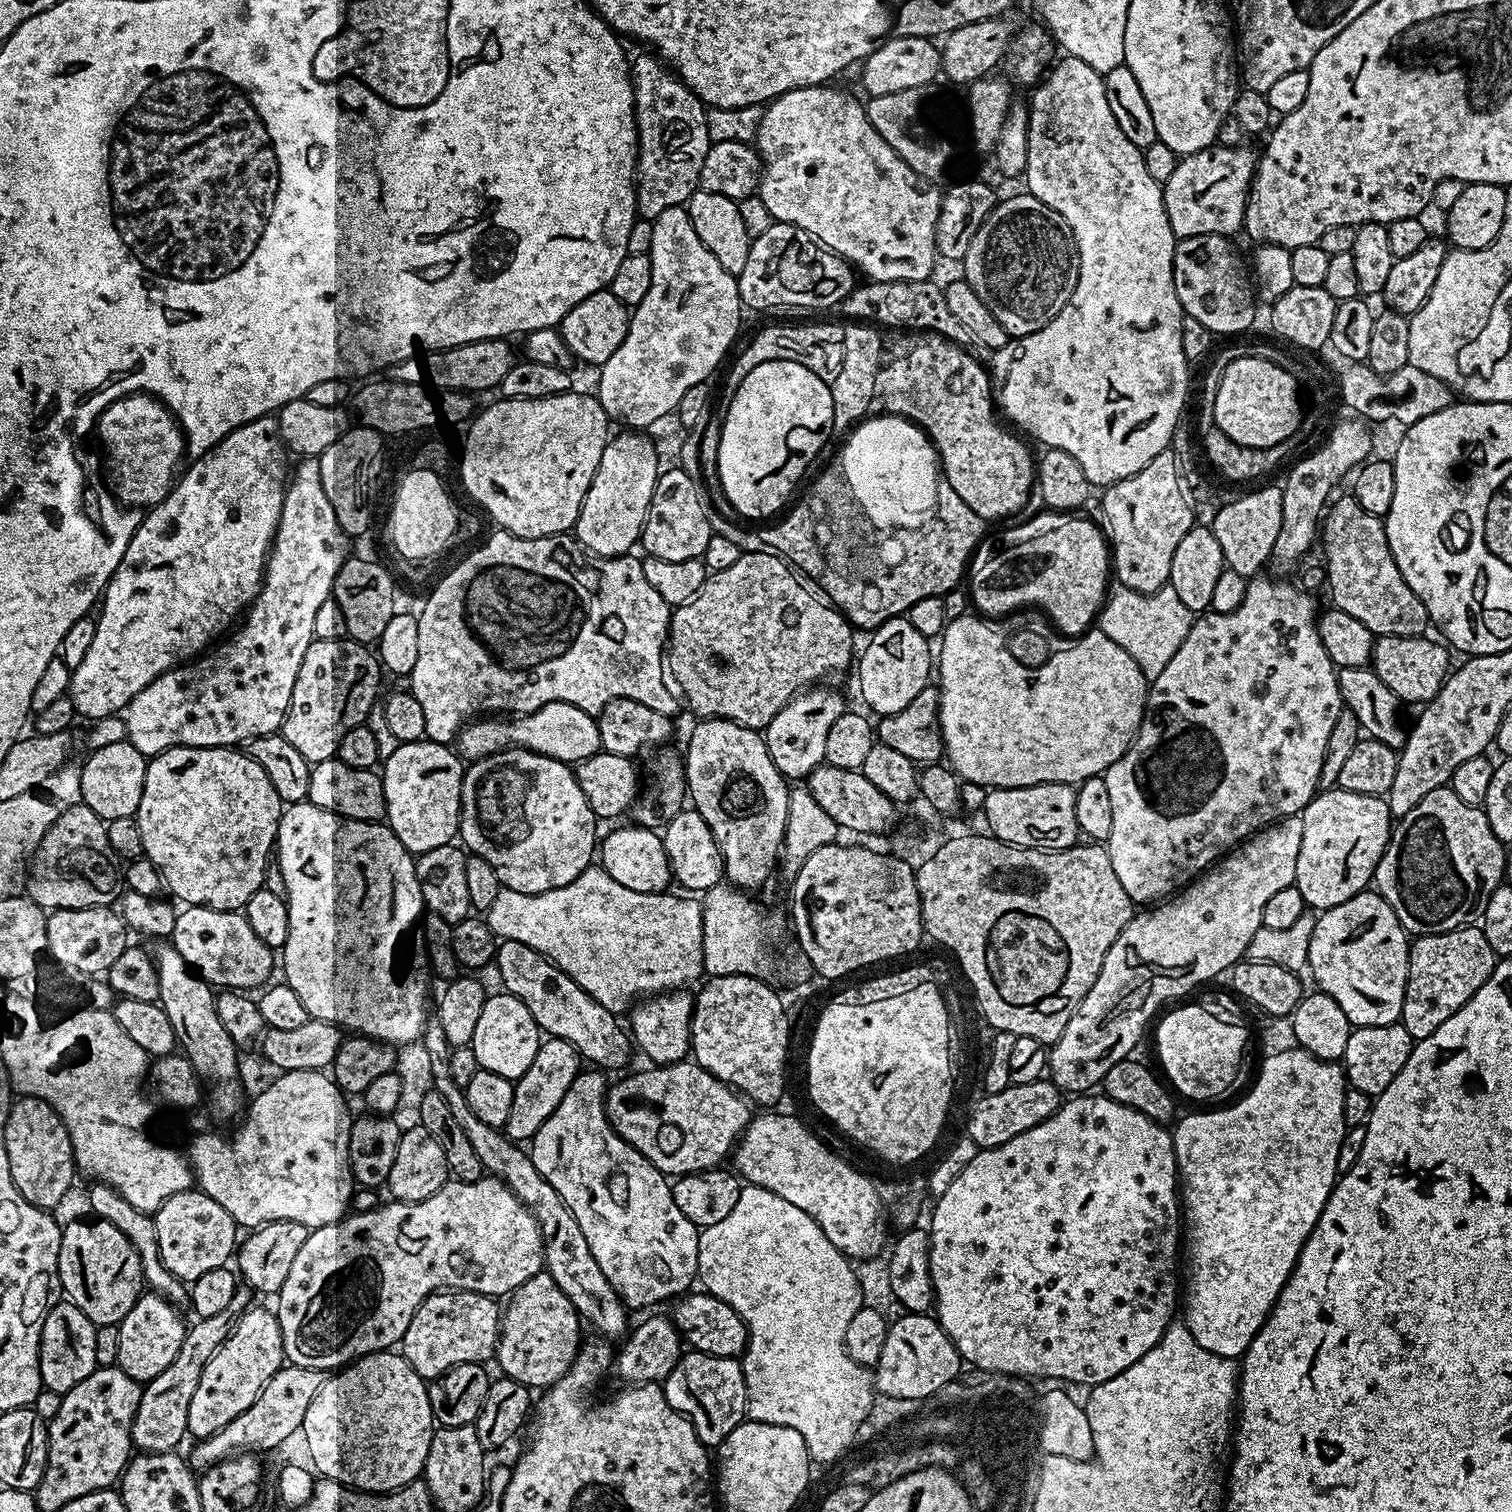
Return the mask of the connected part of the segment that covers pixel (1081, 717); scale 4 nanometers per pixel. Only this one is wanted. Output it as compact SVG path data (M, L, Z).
M965 614L947 621L944 631L939 637L940 652L938 648L938 676L940 672L940 733L944 739L944 756L950 765L952 772L961 781L969 780L972 784L981 784L981 789L991 790L994 788L1025 788L1026 786L1038 786L1039 784L1070 784L1078 786L1082 781L1089 780L1092 776L1103 776L1122 754L1132 744L1140 722L1144 718L1144 703L1148 701L1148 689L1150 687L1149 677L1142 674L1138 662L1118 646L1118 642L1110 642L1106 634L1099 630L1089 630L1079 637L1075 642L1069 643L1053 654L1049 660L1037 668L1027 668L1018 662L1010 654L1005 637L999 636L988 624L987 619L976 614Z

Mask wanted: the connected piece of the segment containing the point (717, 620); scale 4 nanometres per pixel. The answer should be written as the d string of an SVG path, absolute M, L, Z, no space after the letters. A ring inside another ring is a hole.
M768 550L743 553L734 566L711 573L694 599L672 608L666 668L674 684L676 679L675 687L683 703L688 703L696 718L732 720L743 728L763 730L774 714L799 693L823 681L820 679L831 672L846 671L851 660L853 663L853 625L831 603L815 600L783 562Z

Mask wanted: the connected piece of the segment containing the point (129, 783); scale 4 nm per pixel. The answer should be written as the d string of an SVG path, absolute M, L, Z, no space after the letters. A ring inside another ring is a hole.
M127 739L119 740L113 744L107 744L101 748L89 751L88 761L80 768L80 800L87 808L94 810L106 822L114 818L126 818L135 816L138 810L138 802L142 802L142 790L144 779L148 769L148 760Z

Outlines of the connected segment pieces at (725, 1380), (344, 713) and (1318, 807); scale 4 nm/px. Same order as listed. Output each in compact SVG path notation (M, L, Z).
M688 1350L662 1381L666 1402L678 1414L685 1416L694 1426L698 1438L705 1446L718 1446L734 1430L743 1424L748 1411L748 1391L744 1370L739 1359L731 1356L711 1356L705 1352Z
M351 638L313 639L312 645L306 650L306 658L302 658L302 666L298 666L298 678L294 678L292 704L284 716L282 735L286 742L290 742L290 746L294 746L294 750L298 750L298 754L302 754L302 758L306 758L309 765L333 759L344 735L351 728L365 723L369 719L367 716L371 714L372 707L375 704L377 707L376 691L380 688L380 676L382 677L382 665L371 647L357 644Z
M1335 787L1313 796L1302 815L1302 846L1298 850L1294 886L1302 894L1305 905L1312 910L1333 908L1365 891L1373 883L1376 867L1394 827L1394 817L1388 808L1387 799L1370 794L1354 794Z

